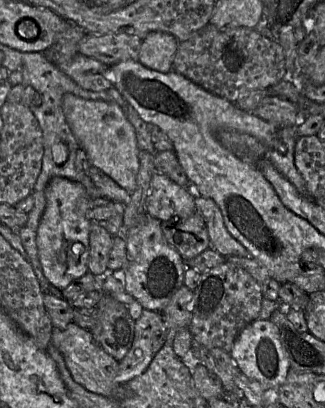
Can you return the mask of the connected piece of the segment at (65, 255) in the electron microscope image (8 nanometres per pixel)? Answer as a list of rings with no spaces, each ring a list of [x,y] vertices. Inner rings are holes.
[[[53,177],[45,188],[46,204],[36,234],[38,258],[45,279],[54,287],[62,290],[72,281],[88,272],[89,228],[91,221],[87,217],[87,209],[91,199],[83,185],[63,177]]]

